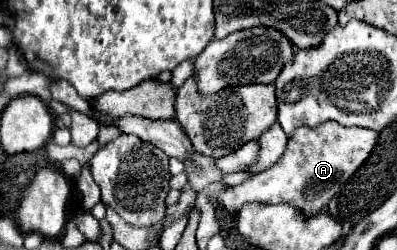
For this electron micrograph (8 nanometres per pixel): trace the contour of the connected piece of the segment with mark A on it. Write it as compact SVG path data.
M326 121L318 127L296 129L288 139L284 155L270 169L256 173L252 179L236 185L220 195L214 201L220 201L230 213L240 209L246 201L258 203L294 203L308 215L320 213L328 201L338 193L338 189L350 179L350 175L364 163L370 155L378 133L362 127L344 127L336 121Z

